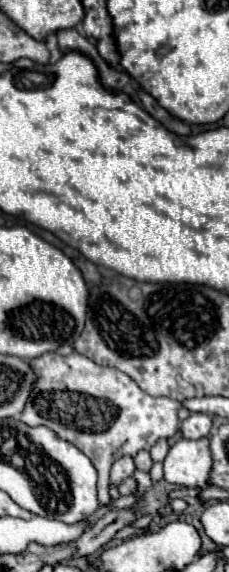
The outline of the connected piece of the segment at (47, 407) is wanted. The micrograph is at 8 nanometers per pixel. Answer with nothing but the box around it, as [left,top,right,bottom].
[20,352,180,504]

